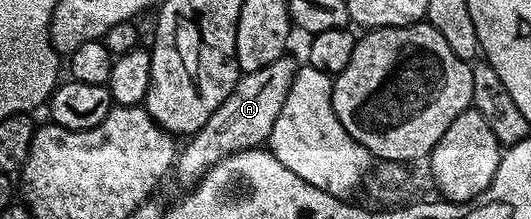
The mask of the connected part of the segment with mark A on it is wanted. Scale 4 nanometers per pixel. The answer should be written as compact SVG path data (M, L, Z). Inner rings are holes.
M281 55L261 70L244 73L225 102L210 115L205 126L201 126L201 130L197 130L184 143L187 144L184 148L182 145L173 165L173 176L187 184L183 186L194 185L204 172L225 157L244 152L247 148L266 145L270 141L273 123L288 97L297 71L297 63L290 56Z

